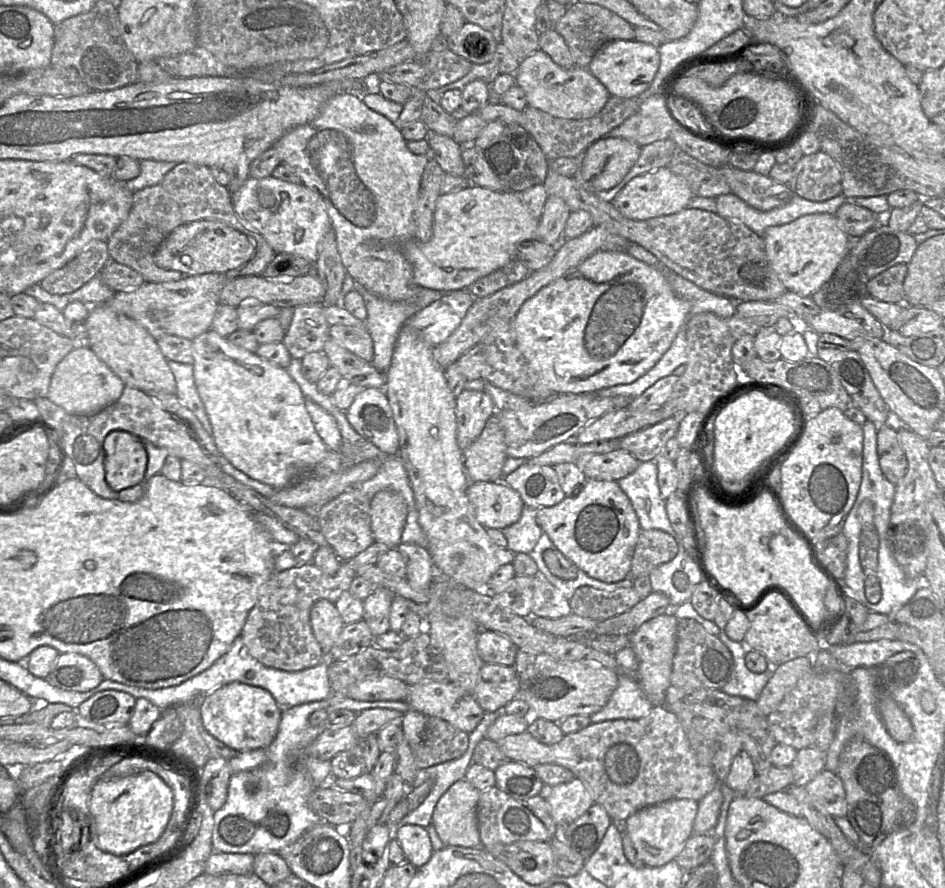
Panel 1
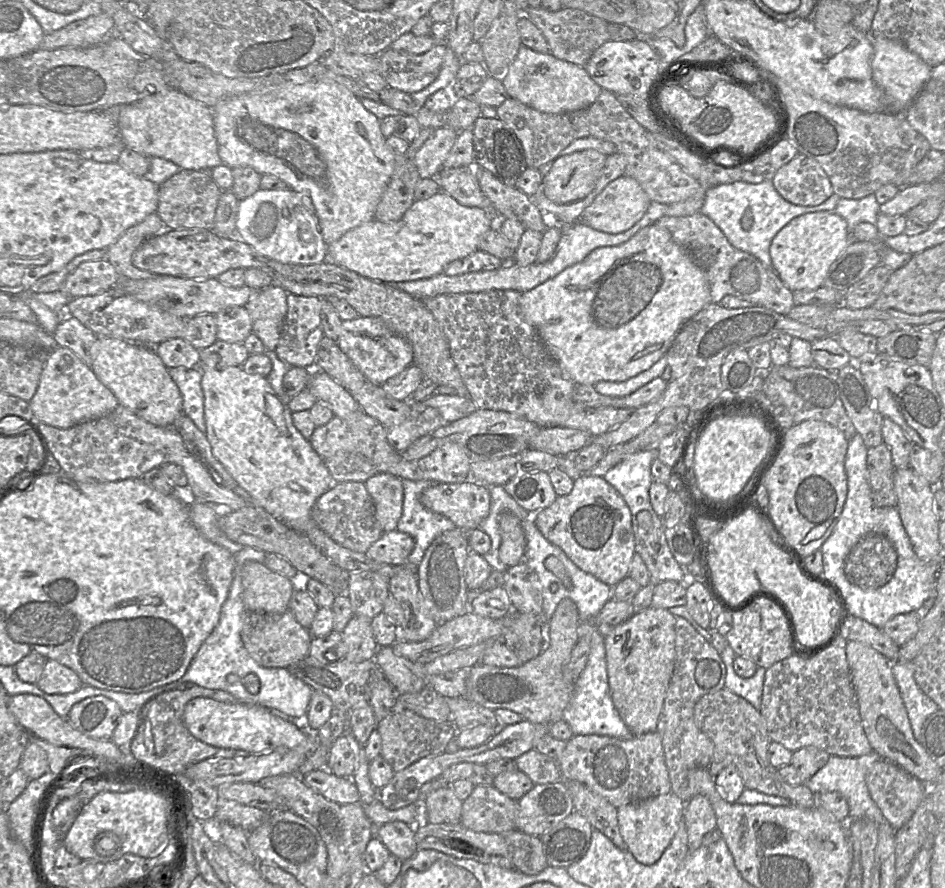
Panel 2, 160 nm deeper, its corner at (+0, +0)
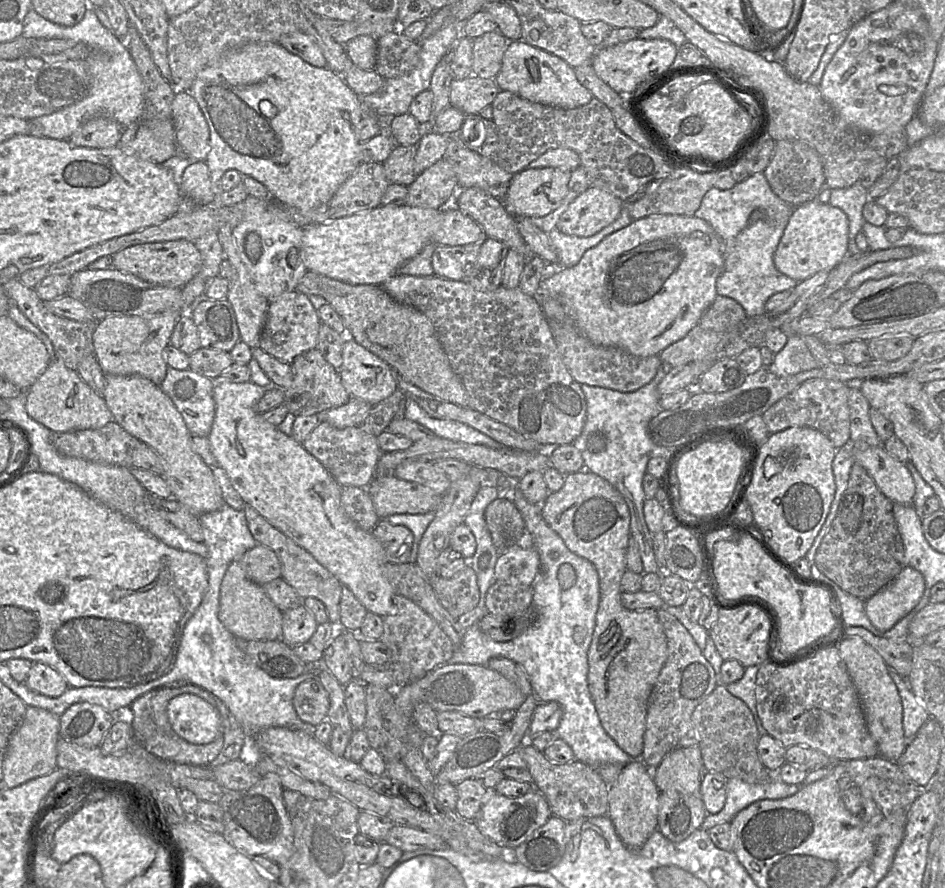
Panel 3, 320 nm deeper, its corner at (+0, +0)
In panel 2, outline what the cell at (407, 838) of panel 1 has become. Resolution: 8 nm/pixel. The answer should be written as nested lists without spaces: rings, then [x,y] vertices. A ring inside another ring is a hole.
[[[402,821],[388,822],[375,827],[374,835],[386,846],[391,854],[405,861],[417,851],[415,829]]]

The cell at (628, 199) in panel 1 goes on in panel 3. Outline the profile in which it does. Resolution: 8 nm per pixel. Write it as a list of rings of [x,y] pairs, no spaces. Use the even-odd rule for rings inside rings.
[[[590,187],[569,204],[556,229],[566,235],[589,237],[610,225],[624,202],[610,192]]]

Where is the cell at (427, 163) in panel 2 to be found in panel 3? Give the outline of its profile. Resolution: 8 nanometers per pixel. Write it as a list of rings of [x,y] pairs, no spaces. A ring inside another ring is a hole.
[[[397,145],[383,162],[386,178],[393,184],[410,185],[416,178],[414,158],[416,145]]]

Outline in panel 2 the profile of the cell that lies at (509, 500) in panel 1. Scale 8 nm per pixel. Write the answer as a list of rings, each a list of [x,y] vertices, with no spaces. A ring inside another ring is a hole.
[[[466,480],[461,483],[438,483],[429,486],[420,496],[421,504],[451,520],[466,532],[479,528],[490,510],[489,487]]]

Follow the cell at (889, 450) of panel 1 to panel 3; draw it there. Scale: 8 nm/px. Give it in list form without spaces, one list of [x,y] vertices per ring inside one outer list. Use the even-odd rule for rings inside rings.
[[[854,463],[836,516],[816,551],[819,571],[862,600],[876,594],[905,567],[904,545],[892,508],[893,501],[879,490],[864,467]]]

